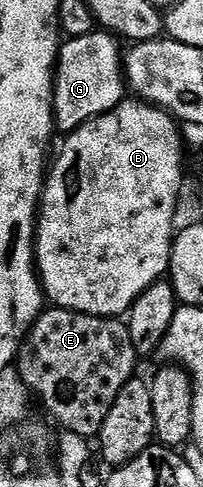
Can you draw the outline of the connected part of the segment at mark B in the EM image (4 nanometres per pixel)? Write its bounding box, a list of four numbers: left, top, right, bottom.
[35,98,183,317]

